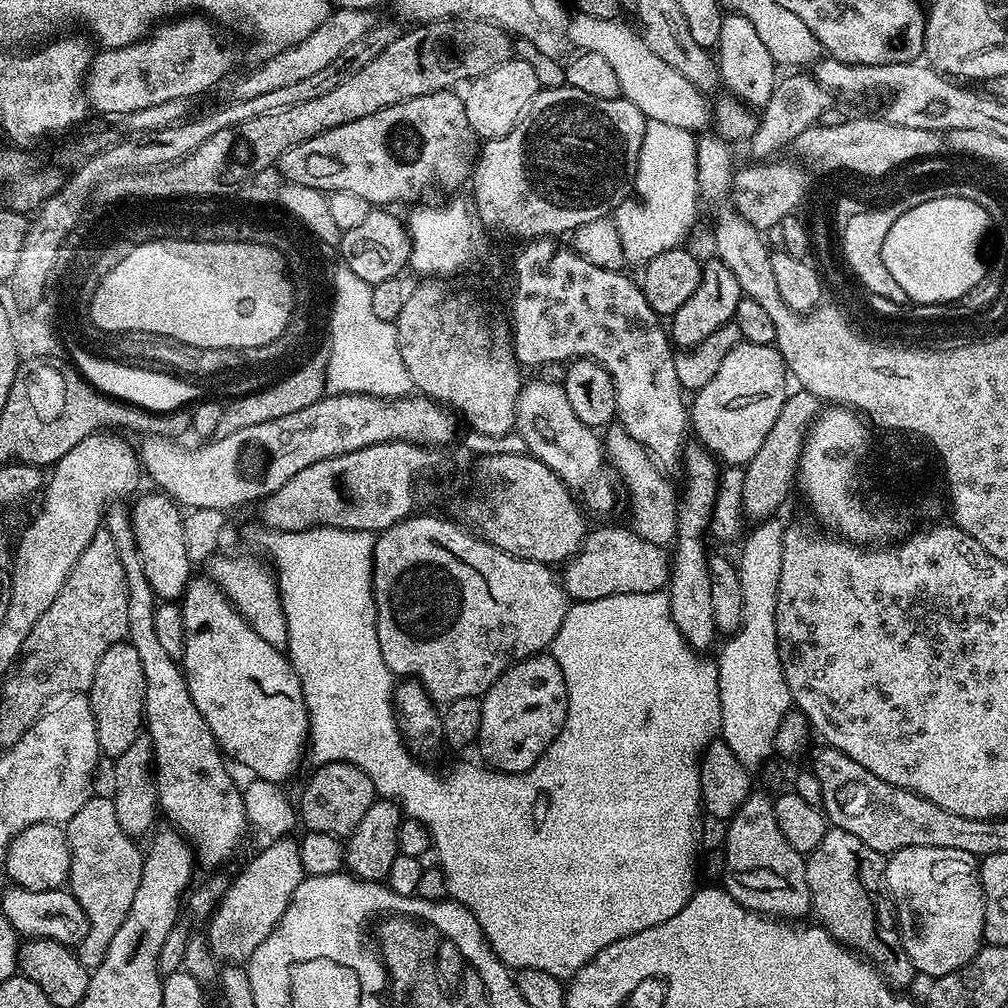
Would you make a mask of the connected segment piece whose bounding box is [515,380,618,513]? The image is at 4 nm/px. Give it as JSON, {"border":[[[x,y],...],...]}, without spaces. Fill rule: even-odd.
{"border":[[[532,380],[523,385],[518,394],[516,403],[516,426],[515,431],[520,432],[520,440],[525,444],[527,455],[538,458],[567,488],[578,497],[579,503],[589,513],[612,512],[616,508],[616,488],[618,492],[618,477],[605,453],[604,441],[593,429],[587,428],[574,414],[570,406],[570,398],[566,398],[563,383],[552,380]]]}

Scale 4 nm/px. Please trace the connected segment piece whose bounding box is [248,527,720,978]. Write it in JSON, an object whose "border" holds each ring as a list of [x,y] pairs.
{"border":[[[312,527],[301,532],[261,531],[250,533],[248,540],[258,551],[265,552],[272,559],[271,567],[274,569],[288,631],[286,655],[292,669],[298,674],[308,711],[307,755],[310,760],[312,756],[313,765],[316,766],[335,760],[345,760],[347,764],[358,766],[368,775],[370,782],[374,782],[377,797],[393,800],[399,804],[401,813],[407,819],[417,820],[426,826],[432,835],[434,856],[436,852],[440,859],[438,867],[444,872],[448,896],[474,914],[478,926],[482,926],[482,934],[488,939],[488,945],[509,970],[529,968],[542,970],[551,976],[571,978],[579,968],[595,958],[598,950],[610,946],[610,942],[618,942],[618,938],[626,938],[630,934],[650,930],[650,926],[667,922],[669,918],[674,918],[674,914],[678,914],[678,910],[682,910],[682,906],[686,906],[686,902],[690,902],[693,892],[698,888],[698,825],[702,817],[700,758],[705,748],[717,739],[720,730],[720,691],[716,660],[707,660],[704,657],[707,655],[684,641],[678,626],[674,626],[670,602],[663,591],[614,594],[610,598],[569,603],[566,618],[562,618],[562,626],[558,626],[558,634],[550,645],[550,654],[558,662],[566,682],[568,709],[556,741],[544,751],[542,758],[538,758],[533,768],[525,772],[497,772],[488,766],[475,768],[472,764],[460,764],[449,776],[436,776],[434,769],[423,768],[416,761],[419,759],[406,747],[400,727],[396,725],[392,703],[394,677],[378,646],[376,603],[372,597],[372,555],[376,536],[362,530],[333,527]]]}

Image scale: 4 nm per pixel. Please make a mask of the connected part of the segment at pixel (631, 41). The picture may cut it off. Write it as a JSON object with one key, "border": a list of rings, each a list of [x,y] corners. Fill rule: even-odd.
{"border":[[[625,26],[622,36],[622,70],[620,74],[620,94],[628,100],[648,120],[667,122],[670,126],[682,126],[696,134],[708,124],[708,104],[705,93],[695,88],[678,70],[674,70],[646,46],[643,35],[635,27]]]}

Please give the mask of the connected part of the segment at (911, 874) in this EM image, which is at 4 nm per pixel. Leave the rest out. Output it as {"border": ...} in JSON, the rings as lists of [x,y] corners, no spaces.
{"border":[[[910,846],[887,857],[884,880],[896,899],[896,912],[900,915],[898,935],[904,944],[910,962],[921,977],[945,976],[969,964],[980,951],[984,940],[984,895],[980,881],[977,857],[966,850],[950,850],[938,846]]]}

